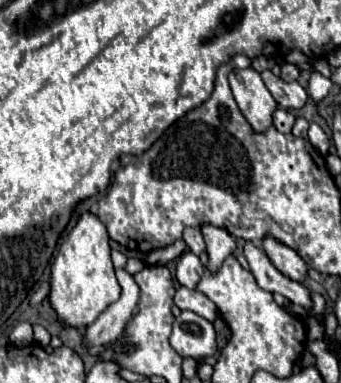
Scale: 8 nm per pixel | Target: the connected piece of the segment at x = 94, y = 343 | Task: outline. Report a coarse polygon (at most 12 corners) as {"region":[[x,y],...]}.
{"region":[[117,270],[123,290],[83,334],[85,346],[101,354],[123,334],[139,302],[137,282]]}

